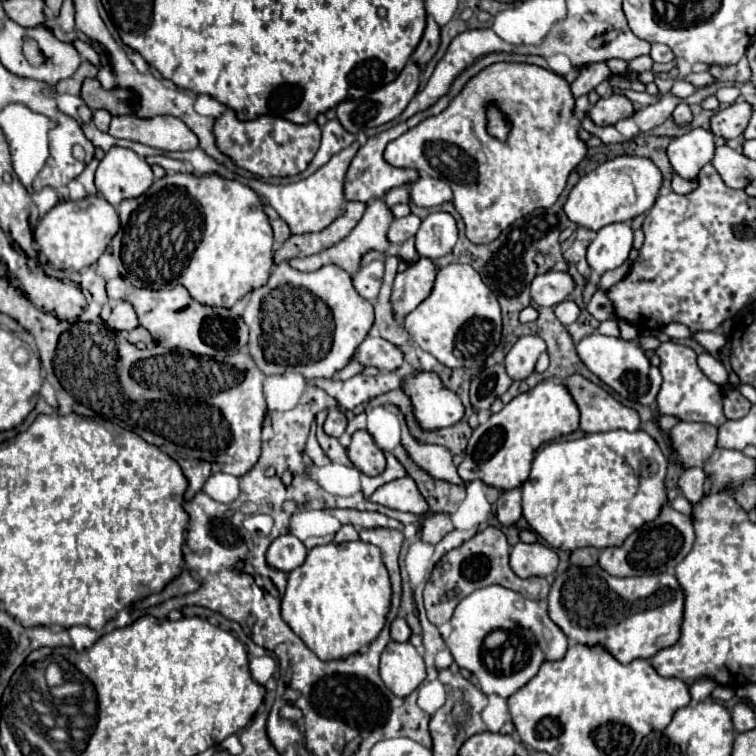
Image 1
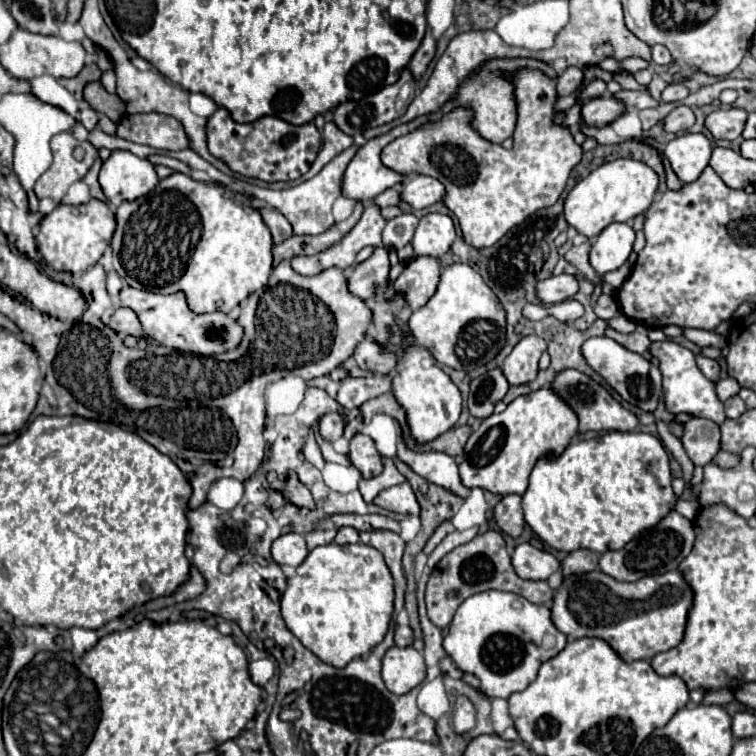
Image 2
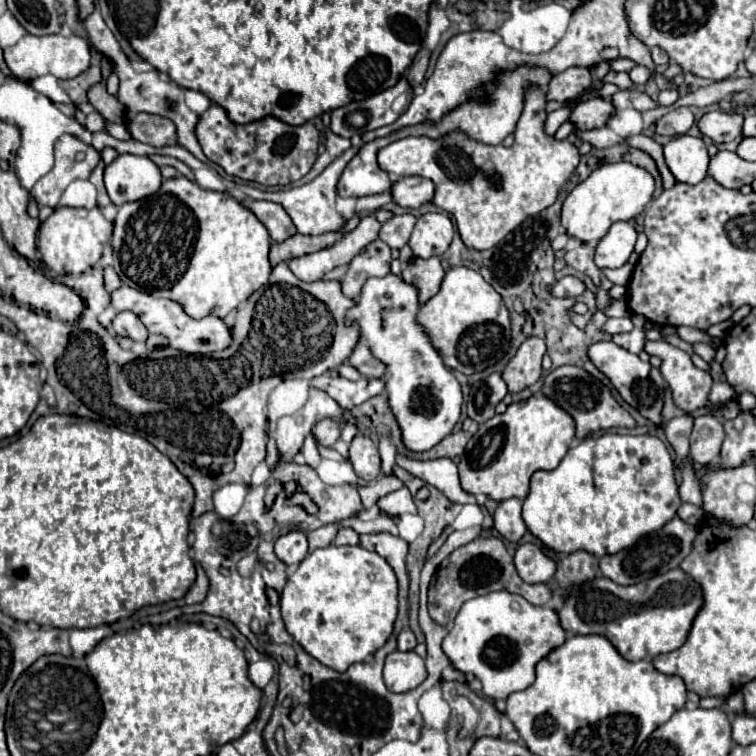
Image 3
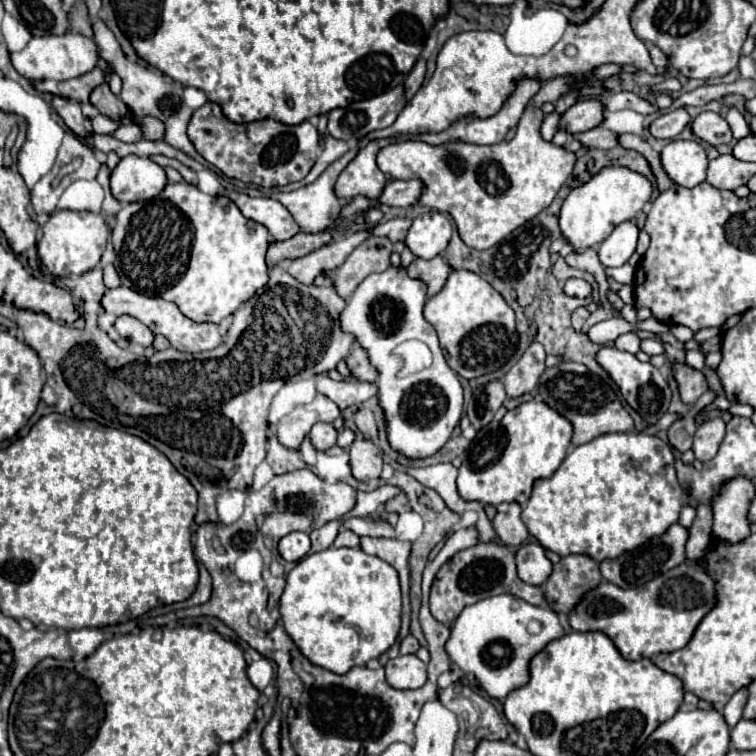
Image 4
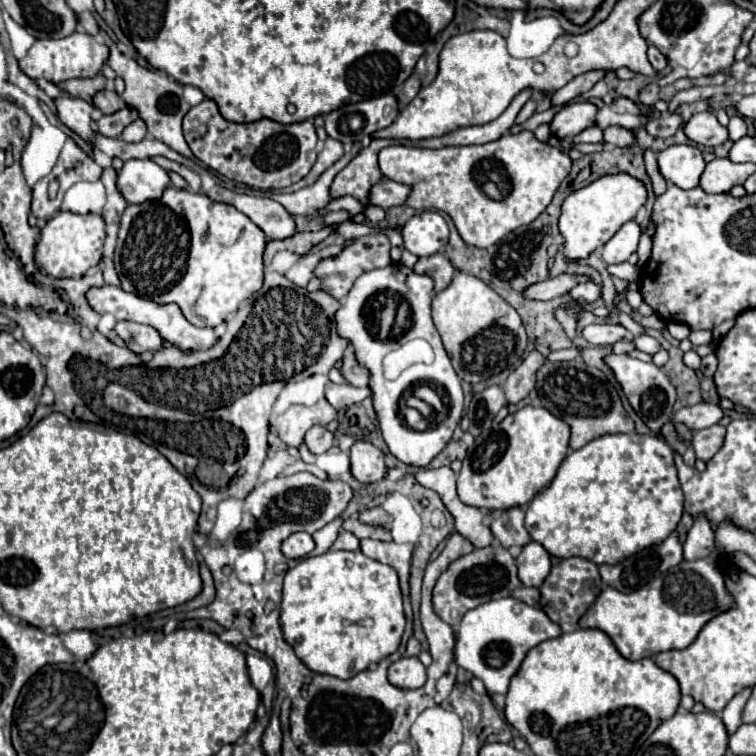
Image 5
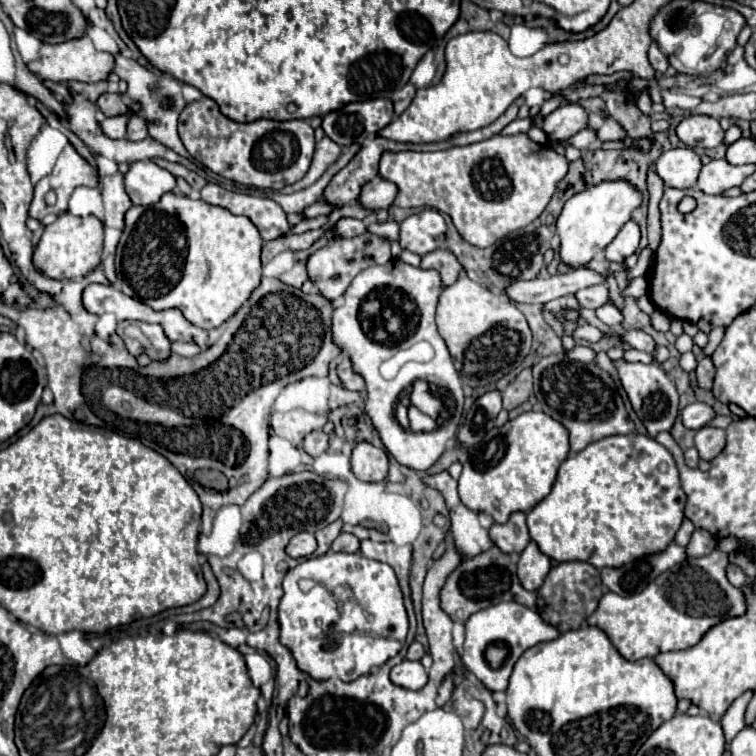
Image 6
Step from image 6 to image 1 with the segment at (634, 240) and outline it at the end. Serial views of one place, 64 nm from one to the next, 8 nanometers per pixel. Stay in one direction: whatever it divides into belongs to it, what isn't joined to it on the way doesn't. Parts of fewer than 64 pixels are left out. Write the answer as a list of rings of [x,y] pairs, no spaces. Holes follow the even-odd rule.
[[[616,222],[600,228],[586,250],[586,260],[596,274],[614,270],[626,262],[632,248],[632,228],[626,222]]]

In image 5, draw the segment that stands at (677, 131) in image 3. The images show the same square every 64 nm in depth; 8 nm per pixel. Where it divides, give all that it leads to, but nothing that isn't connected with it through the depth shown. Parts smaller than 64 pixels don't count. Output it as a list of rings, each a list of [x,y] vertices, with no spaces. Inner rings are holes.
[[[660,114],[660,116],[656,116],[656,118],[652,118],[650,122],[648,122],[648,132],[652,134],[652,136],[658,136],[658,138],[670,138],[670,136],[674,136],[674,132],[680,128],[684,124],[684,120],[682,120],[682,116],[680,114]]]

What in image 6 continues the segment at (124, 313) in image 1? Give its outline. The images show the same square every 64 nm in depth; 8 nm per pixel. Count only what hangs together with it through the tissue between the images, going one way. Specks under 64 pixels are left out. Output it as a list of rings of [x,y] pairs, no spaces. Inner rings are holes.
[[[124,320],[118,324],[116,332],[132,356],[148,354],[152,360],[164,360],[170,356],[170,340],[158,324]]]

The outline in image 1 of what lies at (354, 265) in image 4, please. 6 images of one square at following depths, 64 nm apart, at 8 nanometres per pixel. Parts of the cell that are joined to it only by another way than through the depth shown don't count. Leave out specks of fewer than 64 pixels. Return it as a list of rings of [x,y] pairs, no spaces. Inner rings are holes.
[[[374,260],[366,266],[360,268],[358,274],[352,276],[354,280],[354,288],[358,290],[358,294],[366,300],[376,300],[380,286],[382,286],[382,276],[384,276],[384,262]]]

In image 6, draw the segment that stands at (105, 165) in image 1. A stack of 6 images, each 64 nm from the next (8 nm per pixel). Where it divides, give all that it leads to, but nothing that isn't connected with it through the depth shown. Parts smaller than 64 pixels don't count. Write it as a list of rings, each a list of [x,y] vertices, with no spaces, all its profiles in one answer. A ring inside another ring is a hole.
[[[152,160],[132,162],[128,172],[124,174],[124,188],[130,196],[132,204],[150,206],[160,200],[162,194],[172,192],[176,186],[176,178],[154,164]]]

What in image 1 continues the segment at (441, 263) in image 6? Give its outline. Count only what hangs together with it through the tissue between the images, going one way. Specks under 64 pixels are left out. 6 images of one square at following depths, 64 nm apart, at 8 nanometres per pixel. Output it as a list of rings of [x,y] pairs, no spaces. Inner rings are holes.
[[[418,258],[414,266],[396,276],[390,296],[390,304],[396,316],[406,316],[422,300],[428,298],[434,286],[436,272],[436,266],[428,258]]]

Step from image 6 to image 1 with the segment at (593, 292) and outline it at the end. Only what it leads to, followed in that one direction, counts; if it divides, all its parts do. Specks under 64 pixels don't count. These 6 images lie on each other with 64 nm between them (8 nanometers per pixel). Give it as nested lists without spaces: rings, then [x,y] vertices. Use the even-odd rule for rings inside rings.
[[[544,272],[532,280],[532,298],[538,306],[556,306],[574,290],[574,282],[568,272]]]

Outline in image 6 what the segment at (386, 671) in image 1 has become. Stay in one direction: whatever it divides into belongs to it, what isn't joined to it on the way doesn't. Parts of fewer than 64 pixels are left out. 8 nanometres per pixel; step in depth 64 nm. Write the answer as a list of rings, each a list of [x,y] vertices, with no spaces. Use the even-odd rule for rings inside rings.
[[[404,658],[400,664],[396,664],[390,670],[390,680],[396,686],[408,688],[408,690],[420,690],[428,682],[428,674],[420,662]]]

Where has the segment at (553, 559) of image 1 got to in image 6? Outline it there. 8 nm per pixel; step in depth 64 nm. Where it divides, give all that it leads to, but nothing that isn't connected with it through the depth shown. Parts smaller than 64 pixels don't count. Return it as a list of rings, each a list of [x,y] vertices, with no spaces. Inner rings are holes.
[[[530,542],[518,560],[518,578],[526,590],[538,590],[550,572],[550,558],[540,552],[538,544]]]

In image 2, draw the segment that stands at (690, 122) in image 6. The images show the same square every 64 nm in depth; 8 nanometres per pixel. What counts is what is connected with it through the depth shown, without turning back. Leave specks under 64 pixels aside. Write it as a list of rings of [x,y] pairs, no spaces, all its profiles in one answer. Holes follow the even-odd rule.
[[[720,108],[706,118],[706,128],[716,140],[736,140],[744,130],[746,118],[748,114],[744,108]]]

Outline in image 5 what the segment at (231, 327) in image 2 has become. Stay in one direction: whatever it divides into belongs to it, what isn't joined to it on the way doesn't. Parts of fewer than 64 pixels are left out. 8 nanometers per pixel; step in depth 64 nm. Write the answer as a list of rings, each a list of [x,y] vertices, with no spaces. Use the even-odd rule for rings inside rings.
[[[116,286],[92,288],[88,292],[88,302],[100,314],[114,312],[114,316],[118,320],[134,320],[134,322],[148,324],[148,326],[156,328],[164,340],[168,340],[170,344],[174,344],[180,350],[208,350],[216,344],[214,330],[212,328],[198,328],[198,326],[190,324],[176,304],[154,304],[154,300],[134,296],[132,292],[124,292],[122,288],[116,288]]]

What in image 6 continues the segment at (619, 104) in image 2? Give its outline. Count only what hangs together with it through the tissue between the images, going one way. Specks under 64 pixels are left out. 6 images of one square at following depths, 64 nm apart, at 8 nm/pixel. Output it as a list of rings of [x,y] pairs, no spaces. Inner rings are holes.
[[[562,104],[552,114],[548,114],[542,122],[548,140],[568,140],[588,124],[588,114],[580,104]]]

